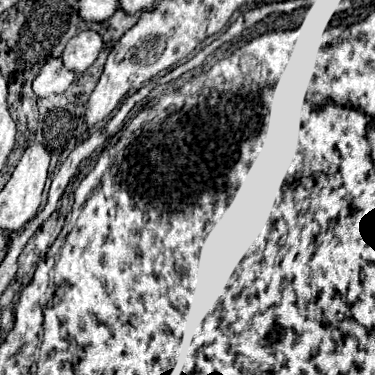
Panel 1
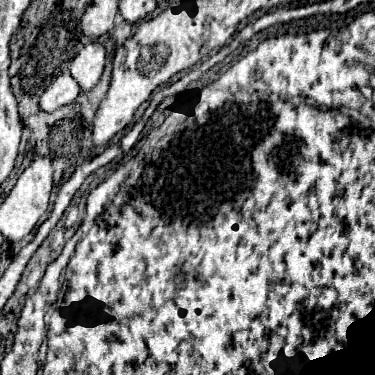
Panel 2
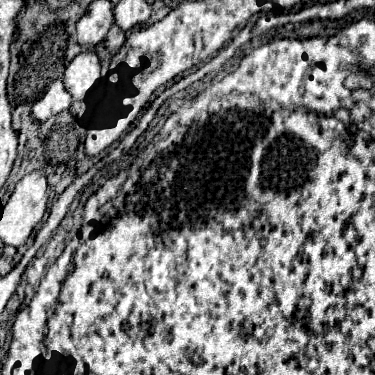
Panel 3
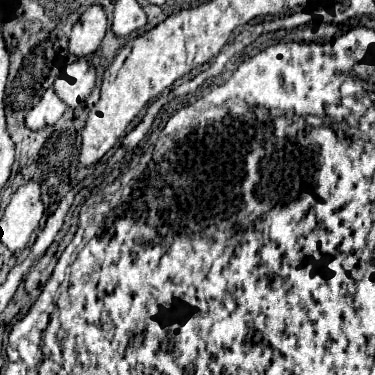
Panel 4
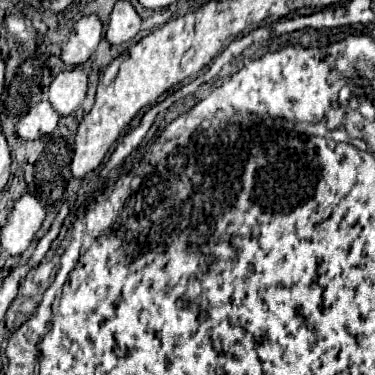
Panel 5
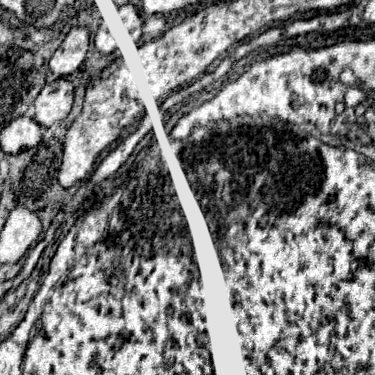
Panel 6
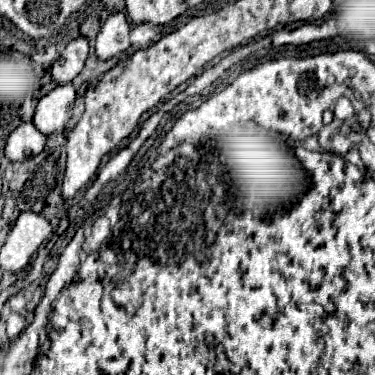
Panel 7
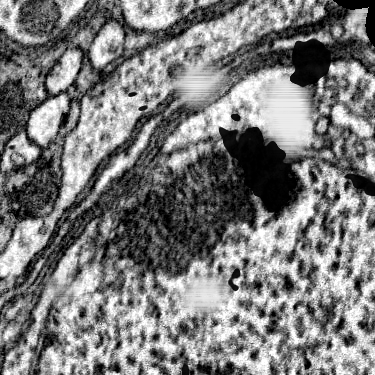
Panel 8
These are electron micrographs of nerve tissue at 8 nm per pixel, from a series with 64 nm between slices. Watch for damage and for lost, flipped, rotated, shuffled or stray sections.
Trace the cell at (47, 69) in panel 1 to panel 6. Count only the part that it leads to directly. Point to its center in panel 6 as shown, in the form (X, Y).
(19, 136)

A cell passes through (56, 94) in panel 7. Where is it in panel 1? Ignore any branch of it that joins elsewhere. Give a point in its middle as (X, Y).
(82, 51)

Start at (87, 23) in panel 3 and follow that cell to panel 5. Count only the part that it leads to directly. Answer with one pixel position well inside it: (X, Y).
(83, 42)

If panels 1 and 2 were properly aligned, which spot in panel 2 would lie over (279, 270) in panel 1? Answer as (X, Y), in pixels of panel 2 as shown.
(266, 264)

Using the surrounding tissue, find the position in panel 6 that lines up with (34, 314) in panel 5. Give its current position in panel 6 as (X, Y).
(21, 318)

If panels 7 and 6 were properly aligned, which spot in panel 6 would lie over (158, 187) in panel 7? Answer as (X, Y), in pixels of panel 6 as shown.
(153, 189)

